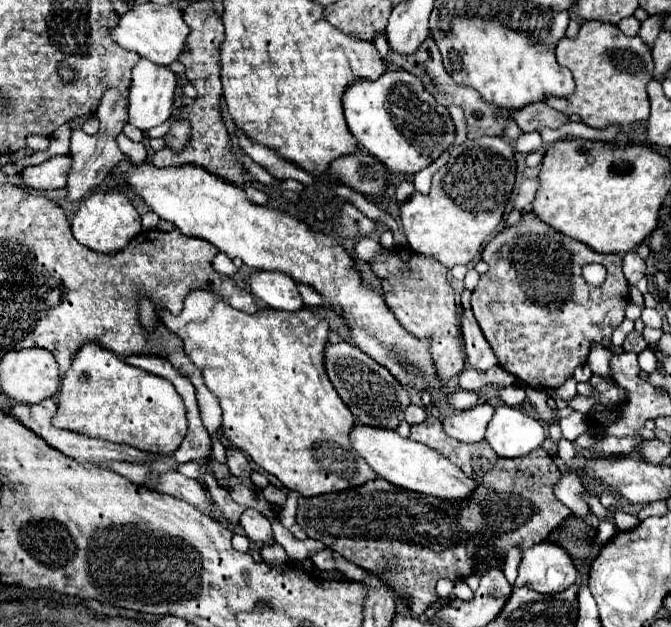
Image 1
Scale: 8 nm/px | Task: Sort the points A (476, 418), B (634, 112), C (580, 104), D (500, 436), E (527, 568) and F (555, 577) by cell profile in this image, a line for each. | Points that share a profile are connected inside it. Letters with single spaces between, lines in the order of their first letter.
A
B C
D
E F

